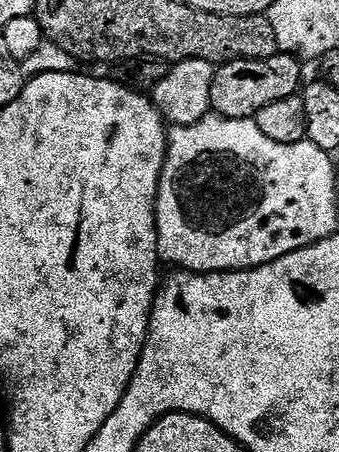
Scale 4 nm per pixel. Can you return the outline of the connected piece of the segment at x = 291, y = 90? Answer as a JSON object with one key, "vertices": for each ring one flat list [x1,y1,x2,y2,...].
{"vertices":[[282,51,266,60,236,60,220,65,214,71,211,82,211,109,216,115,226,116,229,120,252,120,263,106,279,102,279,98,298,95,303,84,301,67,303,64,298,57]]}

